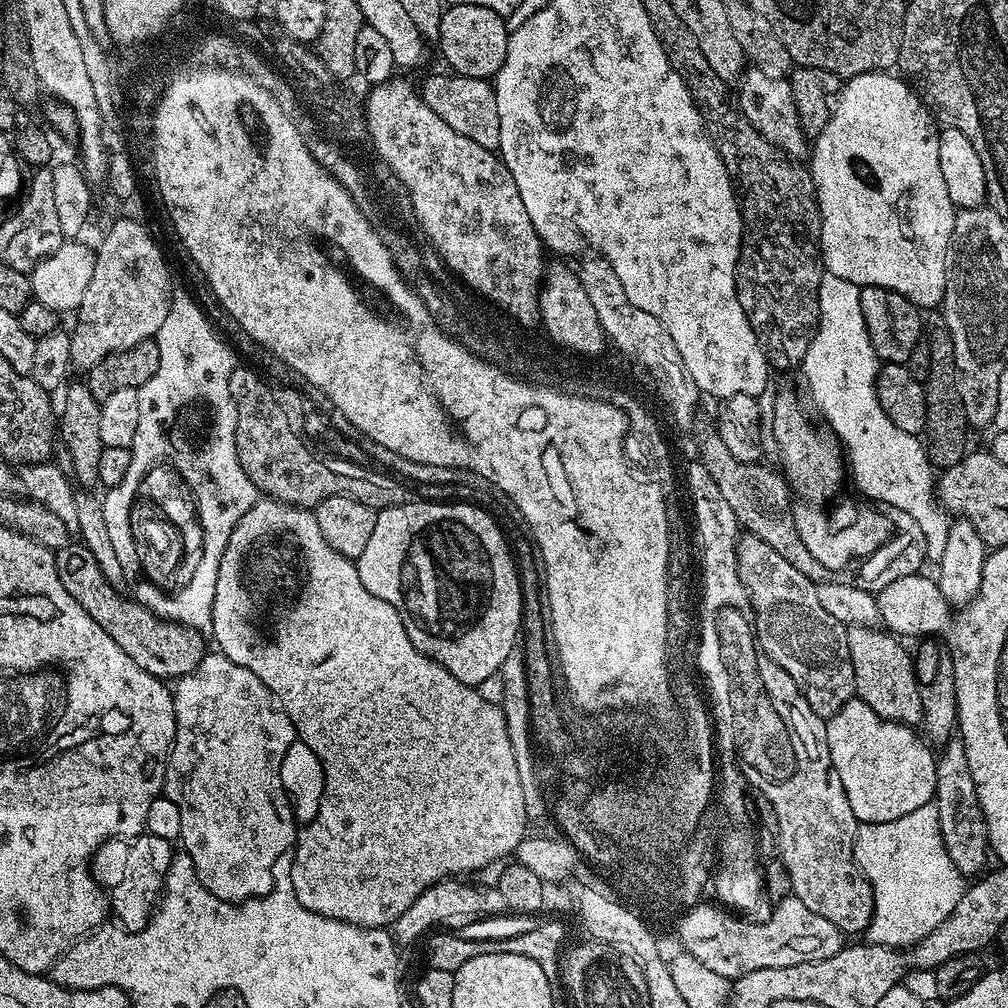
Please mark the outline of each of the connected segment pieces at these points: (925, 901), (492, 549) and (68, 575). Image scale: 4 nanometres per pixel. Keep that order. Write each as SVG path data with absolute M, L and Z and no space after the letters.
M935 803L918 806L918 810L910 810L910 814L902 814L902 818L894 822L860 824L852 843L852 860L872 888L872 917L866 929L867 943L881 944L893 950L907 950L926 938L926 934L930 934L930 930L958 906L966 887L965 877L960 875L954 862L950 862L944 849Z
M423 498L417 500L404 505L381 508L377 511L374 530L366 545L366 550L362 550L362 554L354 562L358 570L358 578L362 578L362 586L366 586L366 590L370 590L374 598L382 598L382 602L390 602L390 606L394 606L394 610L400 612L402 626L406 626L406 634L410 642L414 642L416 649L429 656L434 662L438 662L446 670L450 670L450 674L454 674L458 682L479 686L482 682L486 682L486 678L499 673L506 658L517 647L522 636L524 599L520 593L520 573L516 570L514 552L510 544L504 541L504 532L496 525L496 520L490 513L483 512L482 509L475 508L472 504L440 504L441 502Z
M69 542L66 546L55 549L56 569L62 586L66 586L66 594L146 670L146 674L156 676L165 682L175 682L180 677L190 674L202 662L206 654L204 648L205 637L198 630L176 624L172 620L164 620L156 616L147 606L142 605L136 599L124 597L121 589L115 588L106 580L106 574L102 574L98 561L86 546L79 542Z

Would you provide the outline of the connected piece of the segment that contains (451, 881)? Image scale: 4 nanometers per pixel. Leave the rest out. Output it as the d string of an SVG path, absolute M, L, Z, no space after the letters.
M449 878L427 888L414 902L414 906L410 906L410 910L406 910L406 914L402 914L396 920L394 925L395 939L401 945L412 944L420 935L423 937L441 926L472 924L475 920L496 916L500 911L505 911L508 908L506 898L502 898L502 894L491 883L463 884L464 882L460 878Z

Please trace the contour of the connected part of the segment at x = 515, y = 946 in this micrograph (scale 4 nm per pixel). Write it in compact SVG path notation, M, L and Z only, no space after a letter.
M548 920L529 932L520 932L517 936L504 936L501 940L471 940L468 936L455 936L452 930L436 930L427 937L428 940L428 968L457 972L462 962L470 962L470 958L478 958L478 954L522 954L526 958L534 958L538 966L546 973L546 982L553 986L562 980L562 947L564 928L556 920Z

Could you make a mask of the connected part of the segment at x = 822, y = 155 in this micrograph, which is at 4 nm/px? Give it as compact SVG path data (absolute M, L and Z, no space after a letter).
M891 71L867 72L861 76L853 76L841 87L834 103L826 126L815 136L810 148L810 171L816 187L816 201L820 207L820 258L827 275L846 278L846 282L854 282L863 287L882 286L886 290L894 290L902 294L909 302L921 310L927 310L941 303L948 285L948 243L954 230L957 207L950 202L950 194L946 194L946 182L942 178L942 162L938 162L938 146L940 132L934 123L934 117L924 107L923 99L899 75Z

